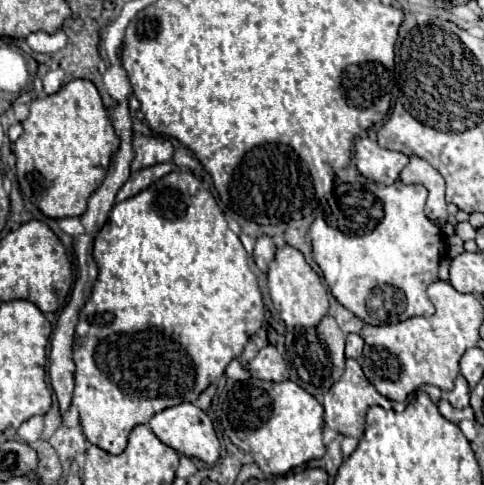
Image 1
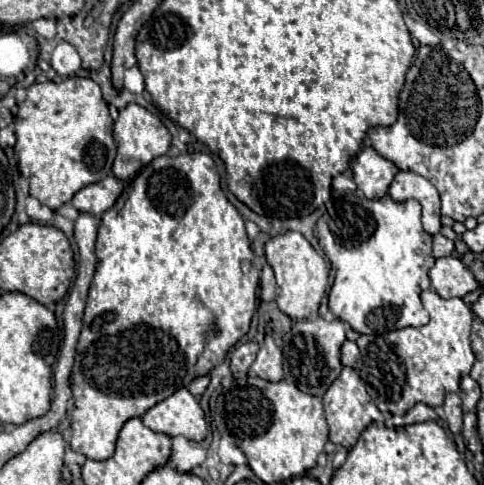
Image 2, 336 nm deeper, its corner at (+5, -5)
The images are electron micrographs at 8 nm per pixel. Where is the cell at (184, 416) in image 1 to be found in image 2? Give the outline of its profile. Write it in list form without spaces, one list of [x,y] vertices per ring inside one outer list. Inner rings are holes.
[[[179,388],[175,394],[147,410],[141,418],[145,426],[167,436],[185,436],[203,442],[207,434],[205,414],[187,388]]]

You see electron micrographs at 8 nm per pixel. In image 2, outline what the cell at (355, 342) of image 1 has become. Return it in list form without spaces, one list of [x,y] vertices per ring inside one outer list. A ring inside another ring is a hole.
[[[347,340],[347,342],[341,346],[341,362],[343,362],[343,366],[353,366],[353,364],[357,362],[357,358],[359,358],[359,348],[357,348],[357,344]]]

